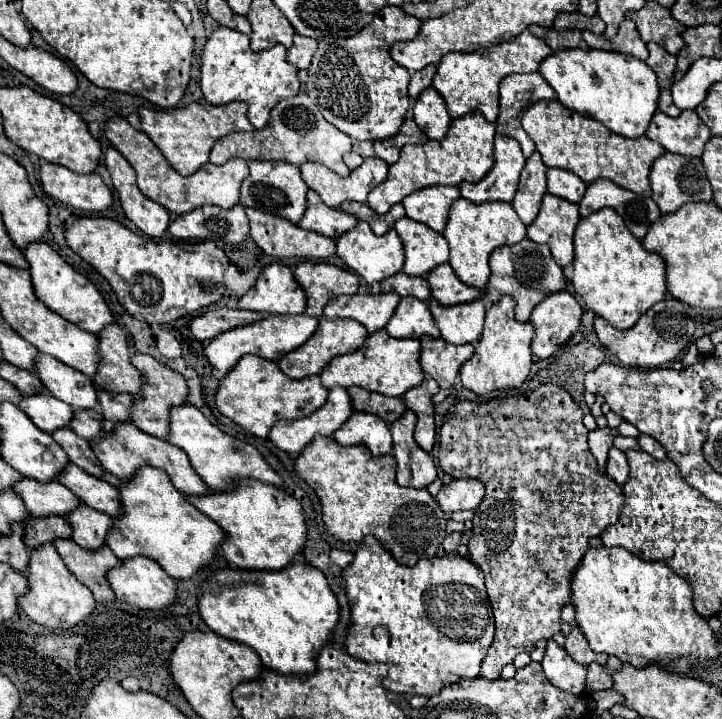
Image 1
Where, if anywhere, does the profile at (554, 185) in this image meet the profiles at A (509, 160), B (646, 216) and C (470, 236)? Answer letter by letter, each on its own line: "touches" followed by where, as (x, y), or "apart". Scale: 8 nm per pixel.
A: apart
B: touches (583, 194)
C: apart

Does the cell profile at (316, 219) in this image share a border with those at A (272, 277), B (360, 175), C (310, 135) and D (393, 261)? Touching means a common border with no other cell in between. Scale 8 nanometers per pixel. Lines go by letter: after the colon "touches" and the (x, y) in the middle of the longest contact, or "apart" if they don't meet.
A: apart
B: touches (321, 199)
C: apart
D: touches (348, 231)

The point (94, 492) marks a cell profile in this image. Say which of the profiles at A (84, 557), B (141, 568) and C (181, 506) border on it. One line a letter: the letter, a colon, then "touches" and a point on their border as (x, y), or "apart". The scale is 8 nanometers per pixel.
A: apart
B: apart
C: touches (119, 503)

